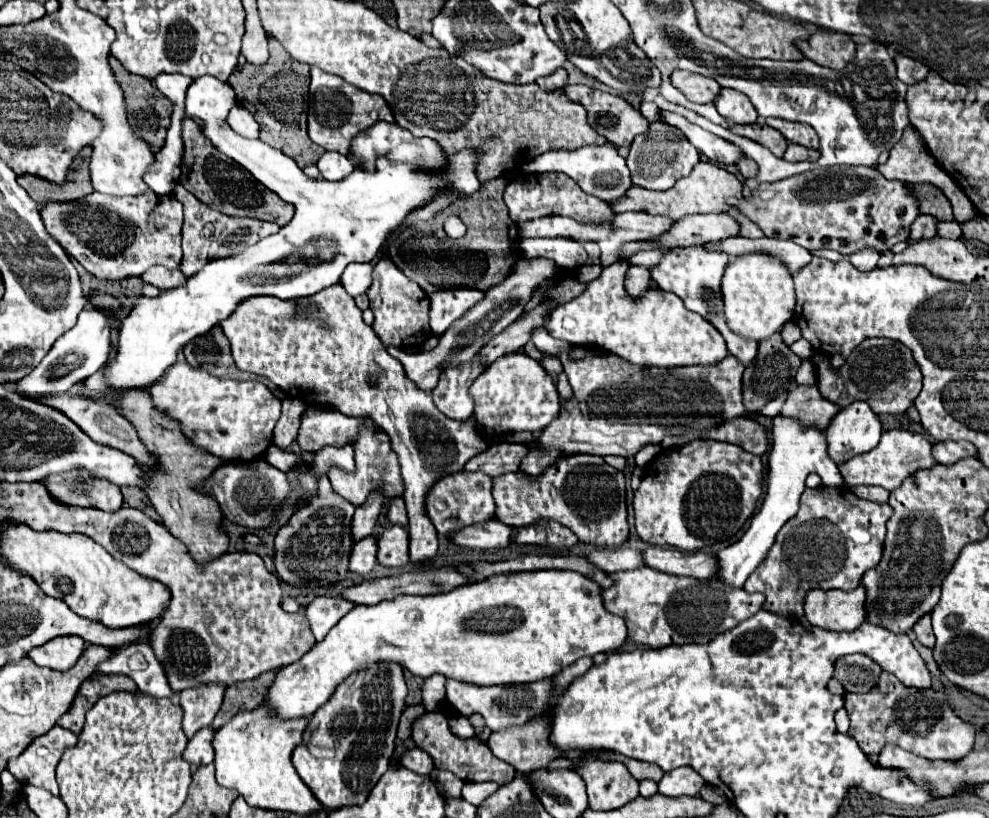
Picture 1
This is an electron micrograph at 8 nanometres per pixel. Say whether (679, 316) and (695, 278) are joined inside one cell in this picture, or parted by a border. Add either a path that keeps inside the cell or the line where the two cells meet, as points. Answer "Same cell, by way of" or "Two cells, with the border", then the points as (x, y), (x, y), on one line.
Two cells, with the border (660, 290), (678, 295), (689, 311), (694, 311), (696, 314), (702, 315), (707, 321), (710, 321), (725, 338), (728, 354)

